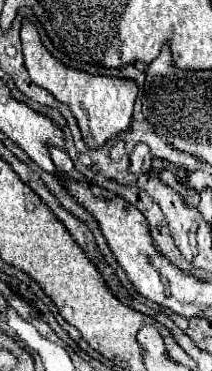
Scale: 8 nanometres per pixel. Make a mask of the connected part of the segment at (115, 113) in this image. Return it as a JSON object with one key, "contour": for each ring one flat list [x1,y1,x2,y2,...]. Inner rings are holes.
{"contour":[[23,19,21,23,21,45,25,55,25,67,29,71,31,81,47,89,49,93,53,93,61,103,69,105,69,109,77,117,77,123,81,127,87,147,93,147,93,149,103,147,107,139,129,129,131,115,133,115,133,101,137,97,137,83,133,79,89,75,85,71,77,71,63,65,45,49,37,27,29,19]]}

